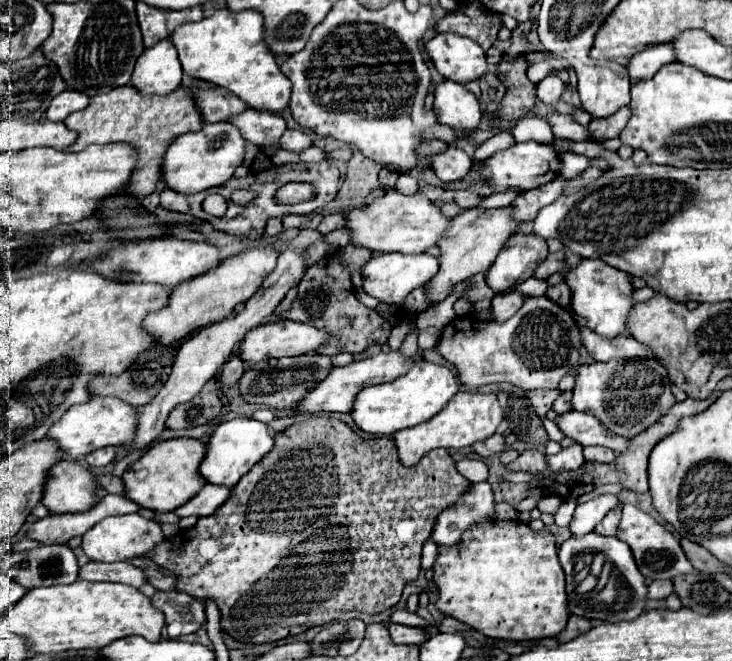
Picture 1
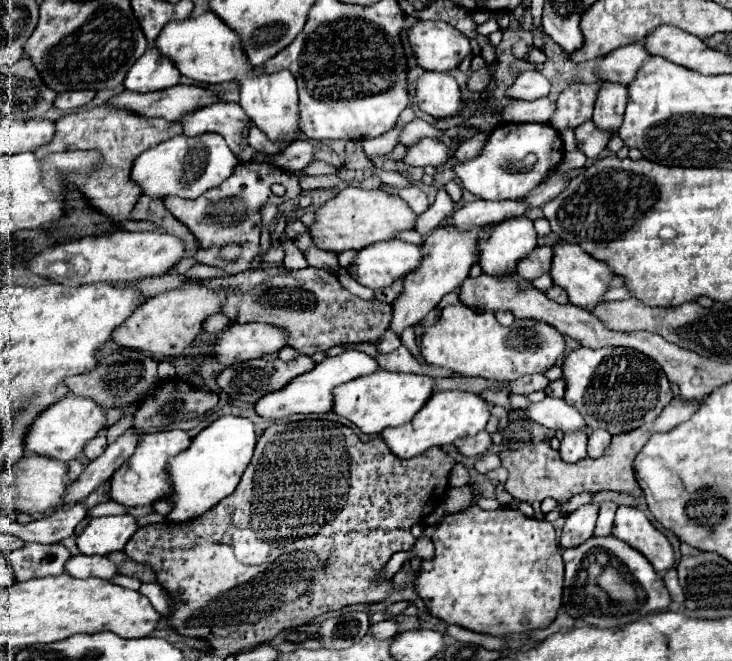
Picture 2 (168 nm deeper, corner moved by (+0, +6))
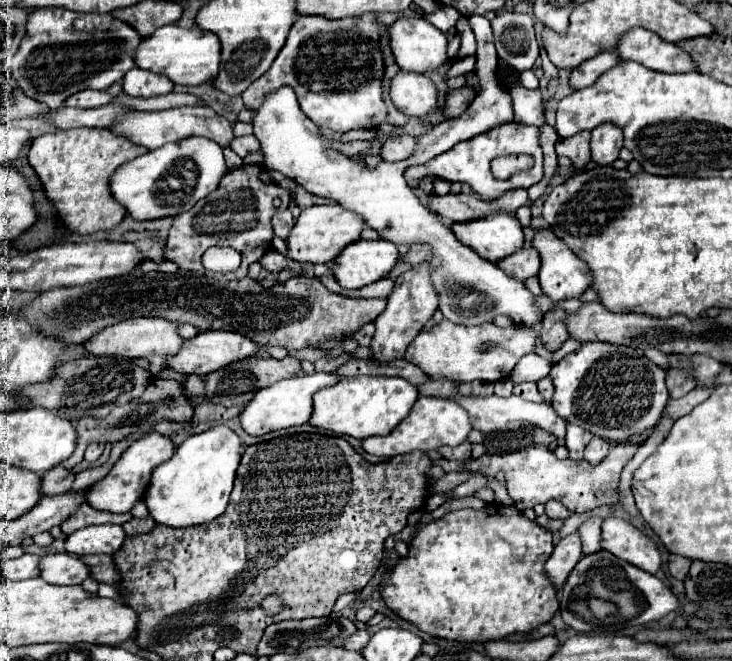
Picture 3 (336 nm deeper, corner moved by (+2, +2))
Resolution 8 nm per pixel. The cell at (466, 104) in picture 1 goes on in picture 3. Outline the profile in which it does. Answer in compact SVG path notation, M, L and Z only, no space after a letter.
M400 70L390 82L390 100L406 116L426 116L434 112L436 106L436 86L434 82L416 72Z

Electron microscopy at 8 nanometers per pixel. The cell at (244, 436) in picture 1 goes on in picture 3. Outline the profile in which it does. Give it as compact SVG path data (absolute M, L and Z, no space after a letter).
M224 424L186 438L176 448L176 454L168 462L162 462L150 476L150 488L146 488L144 496L150 516L158 524L186 528L210 522L224 514L242 450L240 438Z

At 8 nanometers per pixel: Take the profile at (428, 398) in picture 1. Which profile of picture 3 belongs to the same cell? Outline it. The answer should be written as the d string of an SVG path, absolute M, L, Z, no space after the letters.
M384 376L342 378L338 384L318 390L314 394L314 412L308 424L358 440L370 436L386 436L408 416L416 400L418 400L416 386L404 378L384 378Z

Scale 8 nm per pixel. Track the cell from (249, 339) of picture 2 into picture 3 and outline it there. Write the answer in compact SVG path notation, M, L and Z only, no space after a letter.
M206 330L206 332L198 332L194 338L184 340L182 348L170 356L170 360L166 360L166 368L178 372L178 374L196 374L196 376L204 376L210 374L218 368L224 368L226 364L230 364L232 360L242 360L246 356L254 356L258 354L258 346L246 338L240 336L236 332L224 332L224 330Z

